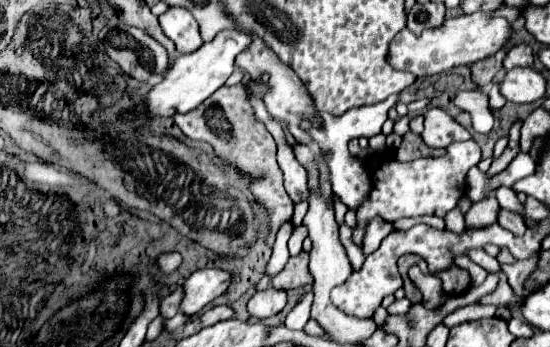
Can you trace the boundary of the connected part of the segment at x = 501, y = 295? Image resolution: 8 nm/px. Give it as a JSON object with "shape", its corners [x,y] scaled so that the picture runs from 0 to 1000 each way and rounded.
{"shape":[[[907,784],[907,795],[911,795],[907,836],[904,836],[904,841],[896,841],[896,847],[885,847],[885,853],[882,853],[882,859],[875,859],[871,870],[875,870],[875,876],[900,876],[900,882],[915,876],[915,882],[922,882],[922,888],[929,888],[929,893],[933,893],[936,882],[944,882],[944,865],[936,859],[936,847],[933,847],[929,824],[922,818],[918,790],[915,790],[915,784]]]}

